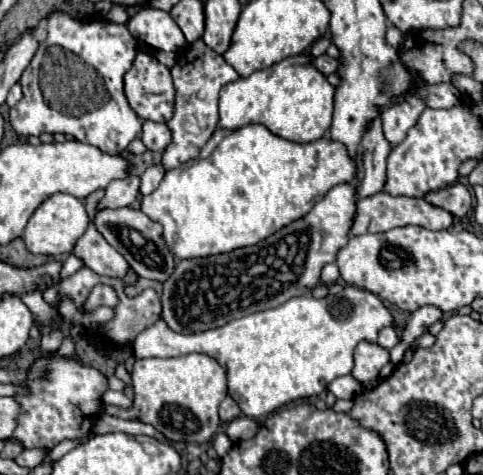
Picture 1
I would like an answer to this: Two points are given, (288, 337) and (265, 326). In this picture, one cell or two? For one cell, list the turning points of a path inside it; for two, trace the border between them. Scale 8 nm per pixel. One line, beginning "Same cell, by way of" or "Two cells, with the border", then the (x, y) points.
Same cell, by way of (276, 345)

